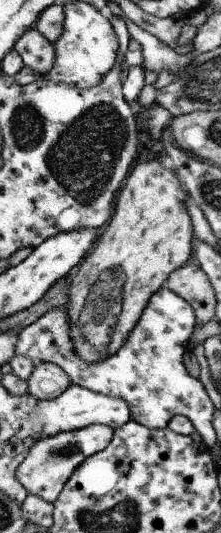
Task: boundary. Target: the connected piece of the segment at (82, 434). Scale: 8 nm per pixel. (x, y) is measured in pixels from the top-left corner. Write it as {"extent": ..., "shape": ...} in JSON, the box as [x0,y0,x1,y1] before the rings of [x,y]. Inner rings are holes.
{"extent":[16,424,114,502],"shape":[[[91,424],[78,430],[61,432],[36,441],[17,468],[16,478],[30,494],[38,495],[45,501],[54,502],[75,469],[89,456],[103,451],[111,443],[113,434],[114,429],[108,425]]]}

